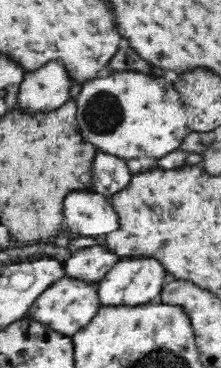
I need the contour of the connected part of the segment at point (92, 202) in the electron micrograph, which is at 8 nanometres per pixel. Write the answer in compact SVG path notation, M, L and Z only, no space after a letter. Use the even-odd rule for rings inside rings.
M96 191L70 192L64 206L67 229L74 236L102 237L121 226L113 202Z

